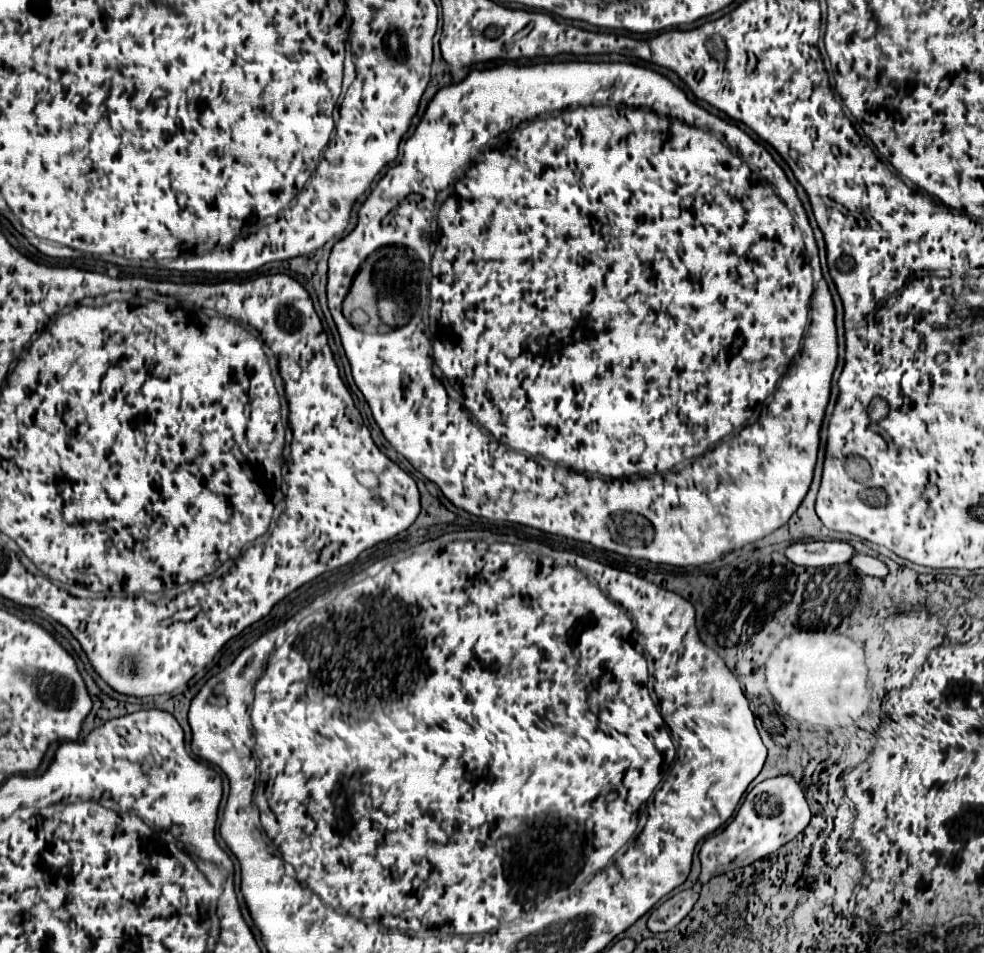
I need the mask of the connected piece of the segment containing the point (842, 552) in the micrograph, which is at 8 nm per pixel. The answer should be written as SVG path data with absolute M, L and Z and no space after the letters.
M807 542L793 544L785 550L787 558L799 566L831 566L847 564L857 554L849 542Z

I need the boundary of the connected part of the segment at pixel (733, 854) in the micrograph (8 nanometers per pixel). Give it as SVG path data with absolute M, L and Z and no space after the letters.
M775 776L757 784L745 796L745 802L741 804L733 822L723 832L709 836L703 842L699 850L699 858L701 858L699 884L705 884L713 876L725 874L729 870L743 868L757 860L763 860L765 856L779 850L783 844L791 842L799 832L803 832L809 820L811 820L811 812L805 802L803 790L791 776Z

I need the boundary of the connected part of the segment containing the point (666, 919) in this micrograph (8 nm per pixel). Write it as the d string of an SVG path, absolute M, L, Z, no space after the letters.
M683 890L665 900L653 914L649 916L649 930L651 932L667 932L673 930L693 908L697 902L699 892L697 890Z

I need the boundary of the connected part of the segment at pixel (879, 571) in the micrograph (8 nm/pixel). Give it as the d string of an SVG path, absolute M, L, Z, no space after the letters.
M859 554L859 558L855 558L855 562L851 562L853 566L857 566L859 570L863 570L865 574L869 576L877 576L877 578L885 578L889 574L889 568L885 562L881 562L879 558L873 558L873 556L865 556L865 554Z

